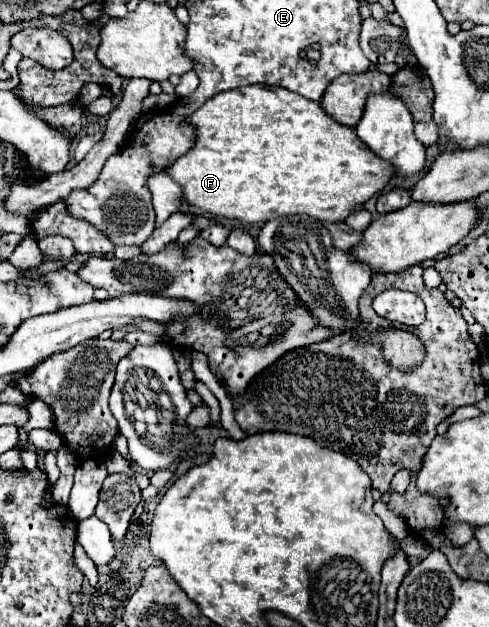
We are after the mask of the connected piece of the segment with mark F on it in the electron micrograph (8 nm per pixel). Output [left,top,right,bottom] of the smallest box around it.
[167,84,391,224]

